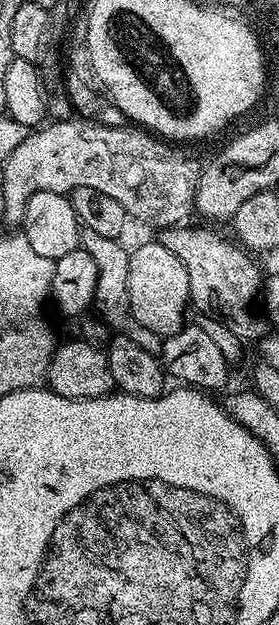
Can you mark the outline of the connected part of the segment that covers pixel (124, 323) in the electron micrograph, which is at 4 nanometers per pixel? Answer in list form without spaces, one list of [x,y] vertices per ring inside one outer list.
[[[86,231],[81,233],[81,247],[87,250],[87,254],[91,254],[97,271],[95,298],[91,305],[92,311],[97,311],[94,313],[114,333],[131,338],[131,342],[143,346],[143,350],[154,354],[160,353],[163,343],[162,337],[147,330],[147,326],[139,326],[139,322],[135,322],[135,314],[131,314],[131,298],[127,294],[127,273],[131,271],[130,249],[124,248],[121,243],[122,241],[118,238],[103,238],[103,234]]]

